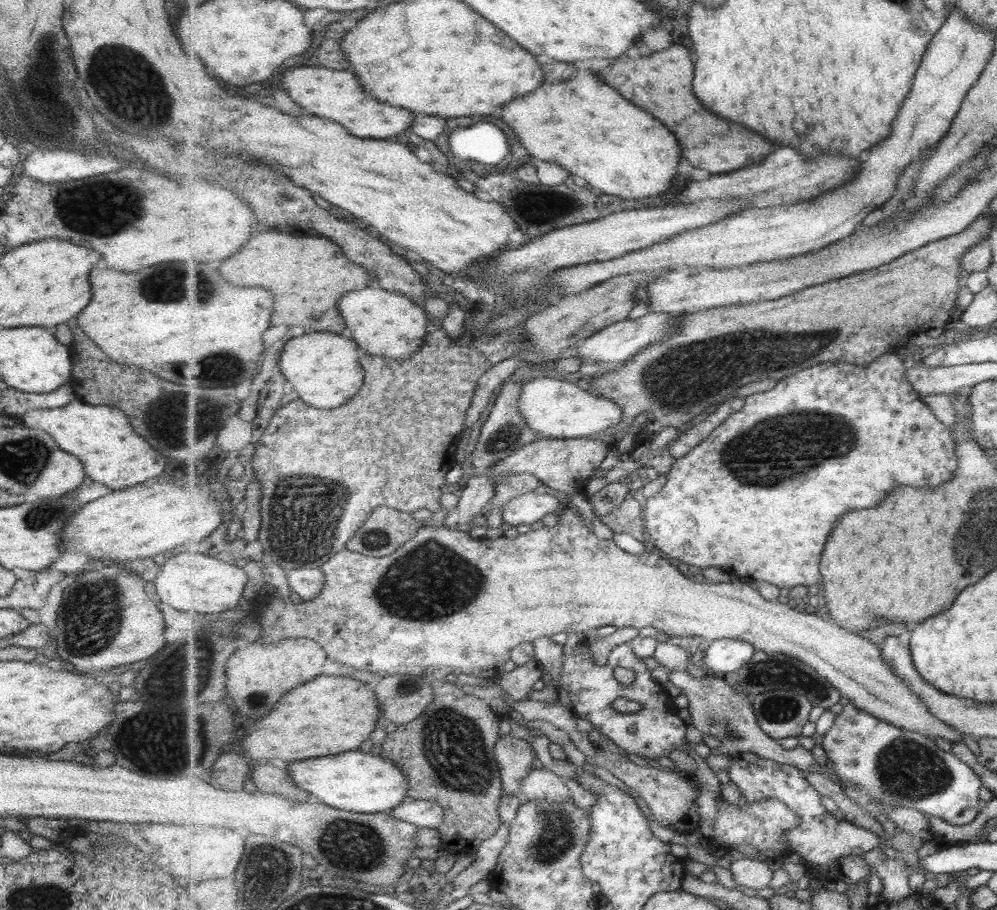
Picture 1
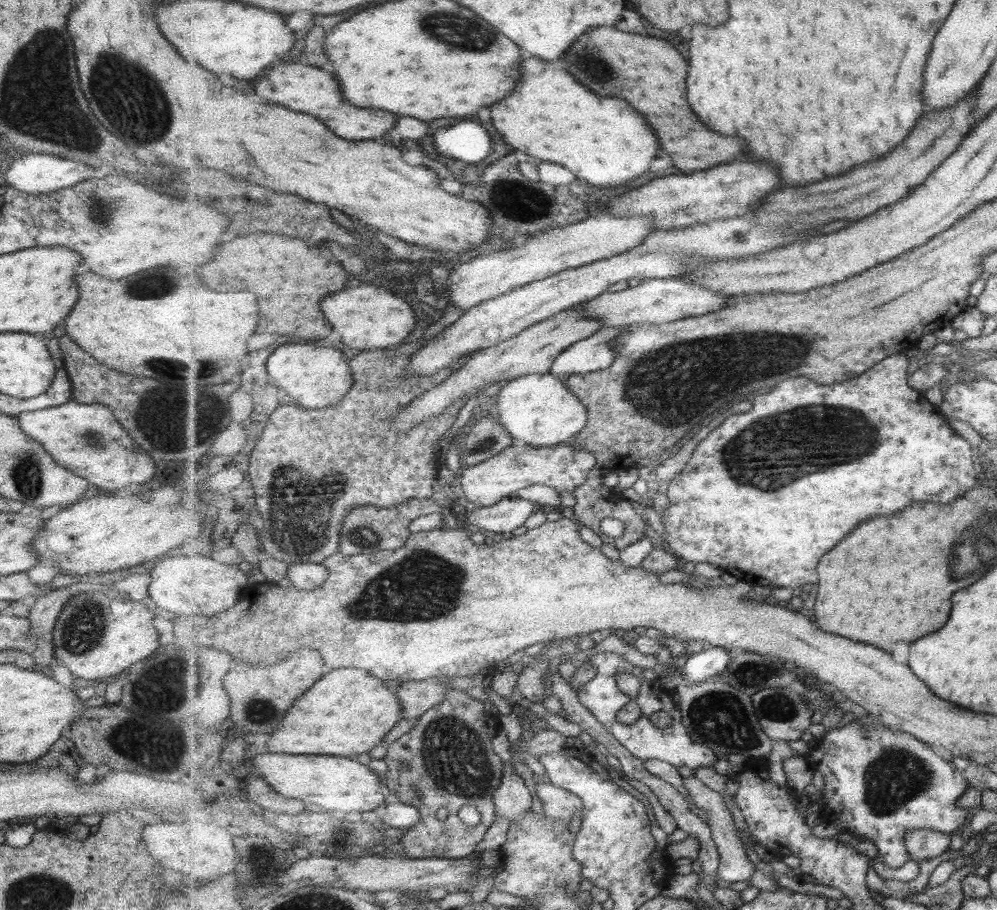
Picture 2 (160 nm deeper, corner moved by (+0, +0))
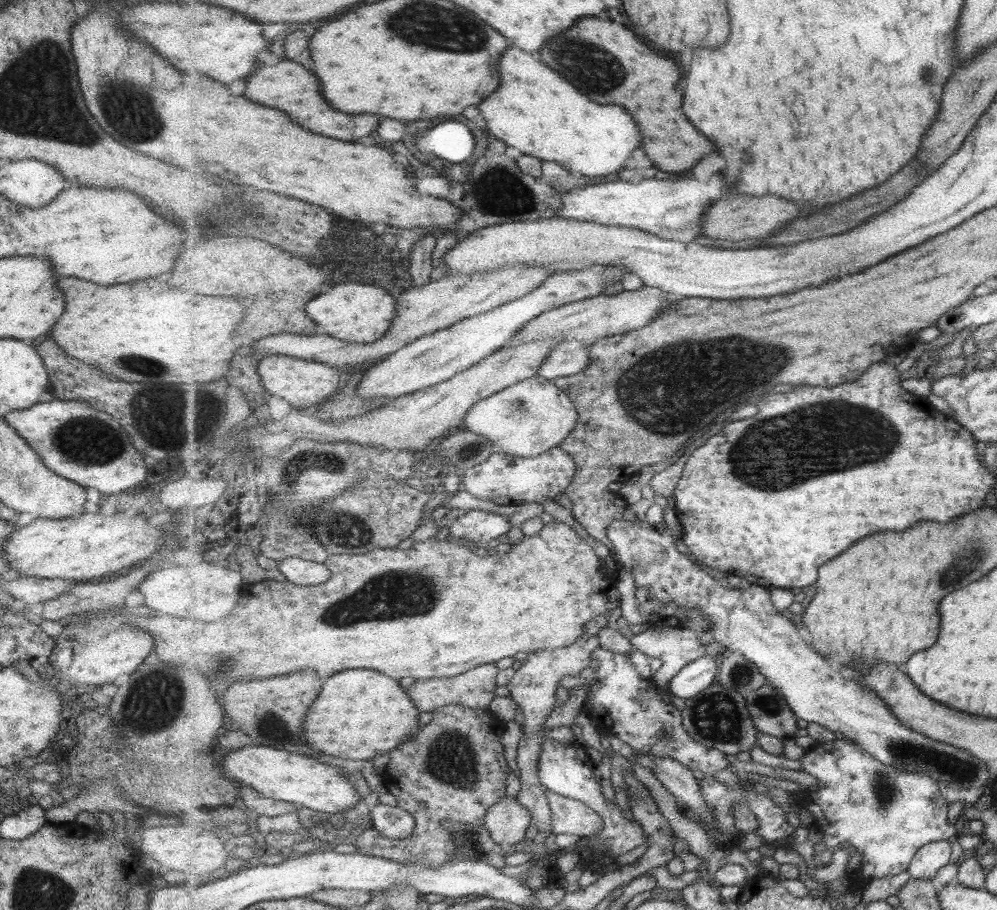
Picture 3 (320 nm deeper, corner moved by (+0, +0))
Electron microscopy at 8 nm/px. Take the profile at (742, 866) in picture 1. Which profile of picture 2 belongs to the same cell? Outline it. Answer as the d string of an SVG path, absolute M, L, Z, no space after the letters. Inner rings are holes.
M694 776L684 778L684 785L691 793L692 800L696 802L696 805L699 808L704 808L704 810L708 812L708 818L705 821L712 828L712 838L720 853L717 875L722 881L729 884L748 881L756 870L755 864L749 860L749 856L745 853L745 848L743 848L743 843L737 838L737 829L735 828L735 822L733 822L733 816L731 815L729 808L725 806L723 797L721 797L719 792L712 790L709 786L706 786L701 780L698 780Z

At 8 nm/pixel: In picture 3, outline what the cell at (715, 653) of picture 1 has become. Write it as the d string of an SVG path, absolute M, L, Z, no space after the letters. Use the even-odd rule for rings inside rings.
M709 655L688 664L678 672L669 683L670 693L685 701L697 696L705 688L709 688L720 672L721 657Z

